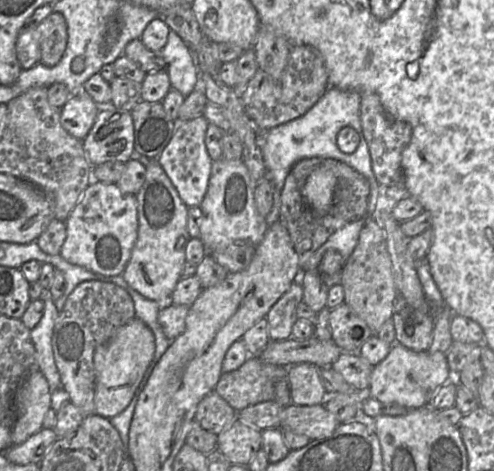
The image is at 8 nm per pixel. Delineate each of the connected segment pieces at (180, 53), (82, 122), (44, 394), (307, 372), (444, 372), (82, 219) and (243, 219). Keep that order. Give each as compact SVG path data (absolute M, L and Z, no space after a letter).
M170 29L161 54L167 64L166 72L169 75L171 87L187 97L194 90L198 80L191 50L180 36Z
M86 92L72 93L60 109L61 126L73 137L82 141L92 128L99 108Z
M36 363L36 368L29 372L27 377L22 381L22 383L17 388L17 390L14 394L14 406L15 406L15 421L13 423L13 426L12 426L12 429L11 429L11 444L12 444L12 446L16 446L16 445L24 443L30 436L32 436L33 434L35 434L39 430L41 430L43 428L44 416L47 413L47 411L51 408L51 395L50 395L49 384L48 384L48 381L45 378L44 374L37 368L37 363Z
M300 363L288 367L288 382L291 403L299 406L324 405L328 396L317 366Z
M399 343L392 345L389 354L373 367L366 395L383 403L397 403L409 409L429 406L437 390L454 378L446 354L412 351Z
M92 180L66 221L66 239L60 256L67 262L105 276L121 275L128 263L138 235L137 198L124 194L115 183Z
M220 158L212 162L212 169L207 192L199 206L202 211L200 218L200 240L206 254L223 249L237 240L245 240L257 246L268 229L266 218L256 208L254 191L256 182L251 179L248 169L241 160Z

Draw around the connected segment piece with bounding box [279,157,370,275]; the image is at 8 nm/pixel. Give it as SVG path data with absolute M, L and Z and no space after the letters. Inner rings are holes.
M304 158L296 162L285 178L280 195L279 221L287 229L299 258L300 275L312 255L326 242L330 235L349 222L366 214L370 185L368 180L347 164L331 158ZM318 166L329 168L337 178L331 210L326 215L316 214L304 201L301 189L307 177Z

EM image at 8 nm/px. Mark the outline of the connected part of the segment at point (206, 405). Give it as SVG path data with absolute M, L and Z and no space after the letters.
M214 390L207 394L198 404L195 421L205 430L219 435L236 418L235 411Z

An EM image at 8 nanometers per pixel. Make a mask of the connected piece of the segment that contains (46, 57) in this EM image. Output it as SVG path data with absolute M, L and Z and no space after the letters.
M53 11L39 23L36 30L39 33L40 63L52 67L59 62L66 49L66 20L63 14Z

